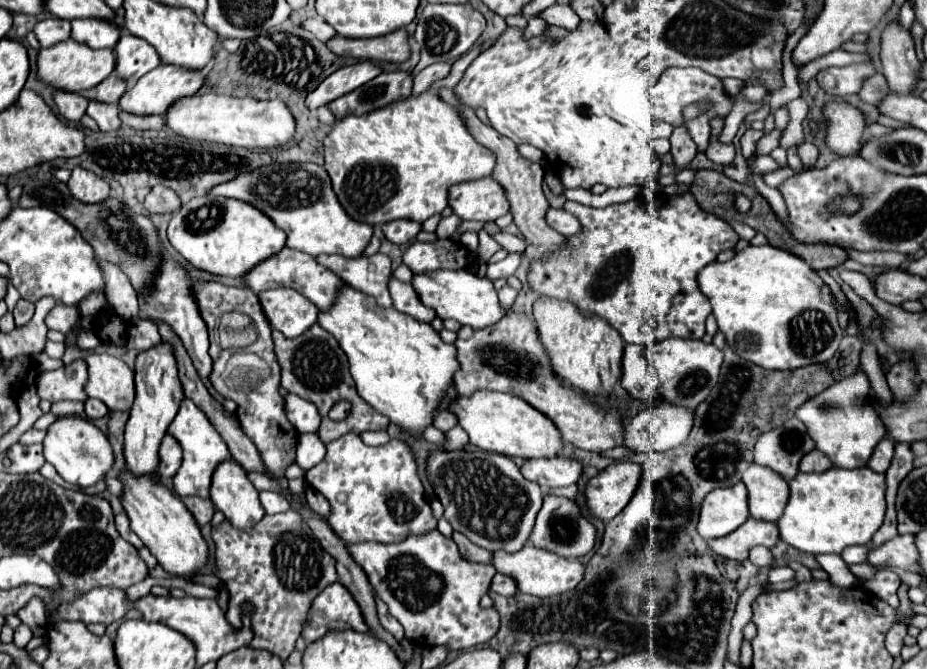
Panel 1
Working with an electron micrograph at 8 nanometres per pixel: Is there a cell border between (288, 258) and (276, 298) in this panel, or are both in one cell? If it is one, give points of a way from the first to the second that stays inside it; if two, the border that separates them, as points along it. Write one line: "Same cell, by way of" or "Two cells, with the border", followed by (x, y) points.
Two cells, with the border (258, 294), (269, 289), (291, 288), (302, 293), (302, 296), (307, 297), (309, 301), (317, 305), (320, 312)

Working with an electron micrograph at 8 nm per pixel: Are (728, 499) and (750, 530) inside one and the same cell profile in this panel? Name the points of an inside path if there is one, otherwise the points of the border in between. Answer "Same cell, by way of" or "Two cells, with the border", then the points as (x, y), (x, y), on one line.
Two cells, with the border (708, 540), (726, 537), (729, 533), (733, 533), (750, 516)

